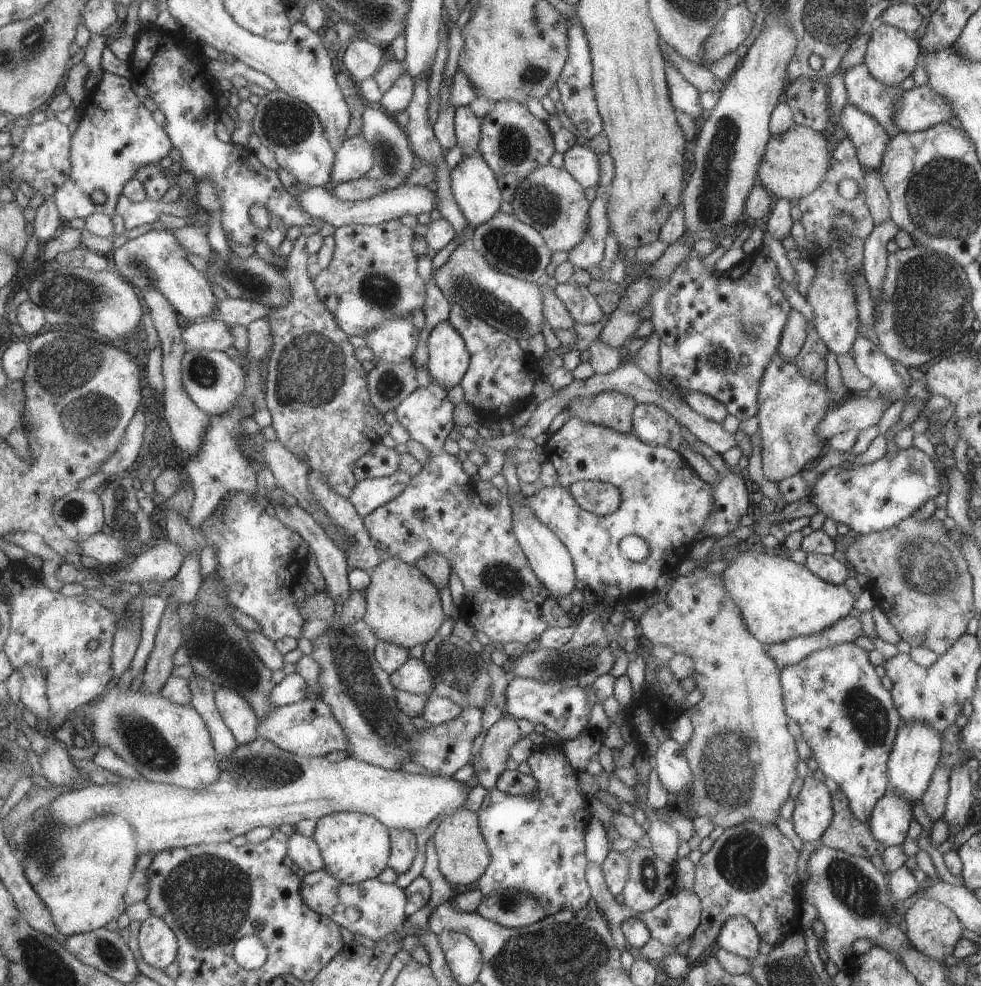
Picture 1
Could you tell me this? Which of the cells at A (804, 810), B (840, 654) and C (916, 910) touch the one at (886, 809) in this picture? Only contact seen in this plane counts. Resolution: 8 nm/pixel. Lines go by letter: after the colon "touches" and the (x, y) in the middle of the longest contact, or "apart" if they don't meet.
A: apart
B: touches (875, 802)
C: apart

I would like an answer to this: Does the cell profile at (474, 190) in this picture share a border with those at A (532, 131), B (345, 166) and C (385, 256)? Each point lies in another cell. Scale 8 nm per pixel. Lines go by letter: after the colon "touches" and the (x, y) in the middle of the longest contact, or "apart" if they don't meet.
A: touches (491, 172)
B: apart
C: apart

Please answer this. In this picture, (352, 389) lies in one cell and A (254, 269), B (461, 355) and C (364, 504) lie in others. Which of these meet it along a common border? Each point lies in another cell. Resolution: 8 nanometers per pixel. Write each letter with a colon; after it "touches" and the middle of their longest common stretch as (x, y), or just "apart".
A: touches (289, 288)
B: apart
C: touches (351, 490)

